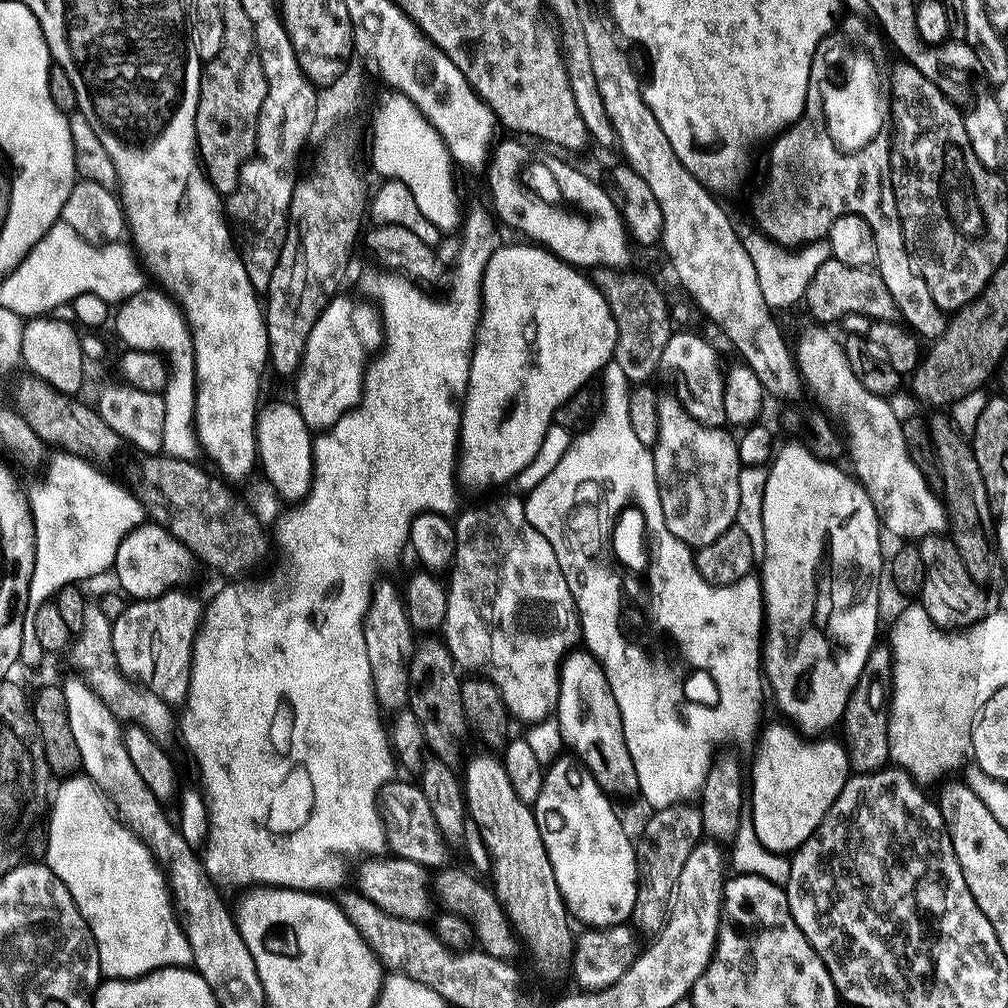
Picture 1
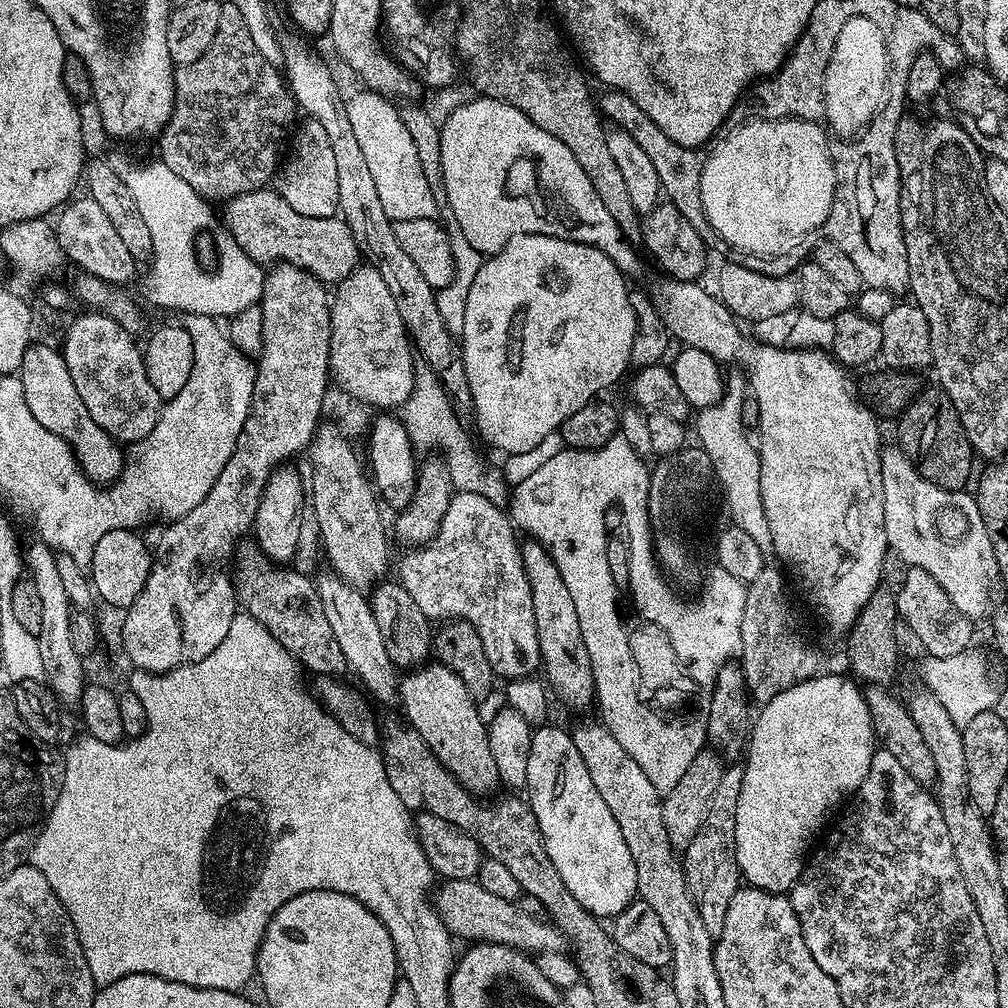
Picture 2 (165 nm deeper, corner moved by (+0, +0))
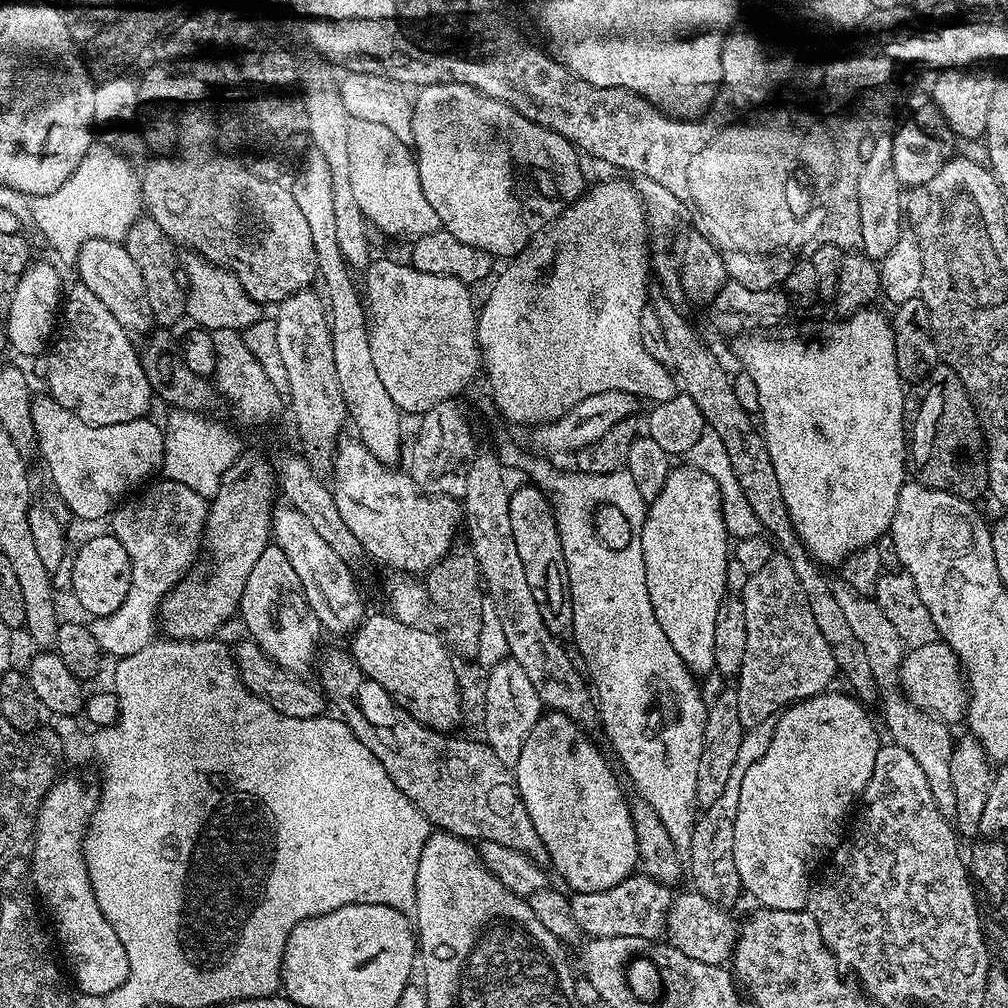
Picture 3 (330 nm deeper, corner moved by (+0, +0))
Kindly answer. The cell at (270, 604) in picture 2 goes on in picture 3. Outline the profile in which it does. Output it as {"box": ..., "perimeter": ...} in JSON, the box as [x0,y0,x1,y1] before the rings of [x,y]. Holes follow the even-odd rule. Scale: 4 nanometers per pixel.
{"box":[318,648,549,866],"perimeter":[[[332,648],[323,656],[324,653],[318,660],[318,668],[320,664],[320,680],[318,679],[318,684],[323,695],[330,701],[331,707],[333,704],[337,708],[335,711],[338,713],[339,719],[350,726],[350,730],[358,738],[358,742],[362,742],[362,746],[366,746],[366,750],[370,750],[370,754],[374,754],[374,758],[378,758],[378,762],[382,762],[382,770],[386,770],[386,774],[394,782],[394,786],[398,786],[398,790],[402,790],[402,794],[406,794],[406,798],[410,798],[410,802],[414,802],[416,809],[427,818],[429,825],[433,829],[449,832],[451,836],[460,836],[463,840],[469,842],[483,842],[485,840],[496,842],[501,846],[508,846],[510,849],[518,851],[519,854],[528,856],[538,865],[544,866],[549,863],[546,846],[542,842],[542,838],[538,838],[538,830],[534,830],[534,822],[530,822],[530,814],[526,814],[526,806],[520,797],[515,775],[510,771],[509,765],[498,762],[494,750],[490,750],[487,742],[481,742],[479,739],[477,739],[478,741],[459,740],[456,734],[435,732],[433,728],[427,728],[422,722],[418,722],[406,709],[393,702],[390,694],[386,694],[386,690],[382,690],[382,686],[378,686],[374,681],[367,679],[362,674],[358,662],[354,662],[351,651],[344,649],[343,652],[340,648]]]}

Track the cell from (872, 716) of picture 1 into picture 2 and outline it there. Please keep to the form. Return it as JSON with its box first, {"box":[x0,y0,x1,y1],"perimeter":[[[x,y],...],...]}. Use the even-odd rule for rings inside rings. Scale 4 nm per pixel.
{"box":[848,584,900,685],"perimeter":[[[881,584],[870,596],[866,606],[860,611],[855,625],[850,629],[848,640],[848,664],[852,667],[851,675],[865,685],[891,685],[896,676],[896,667],[900,664],[900,652],[896,638],[900,619],[897,614],[895,591],[888,585]]]}

